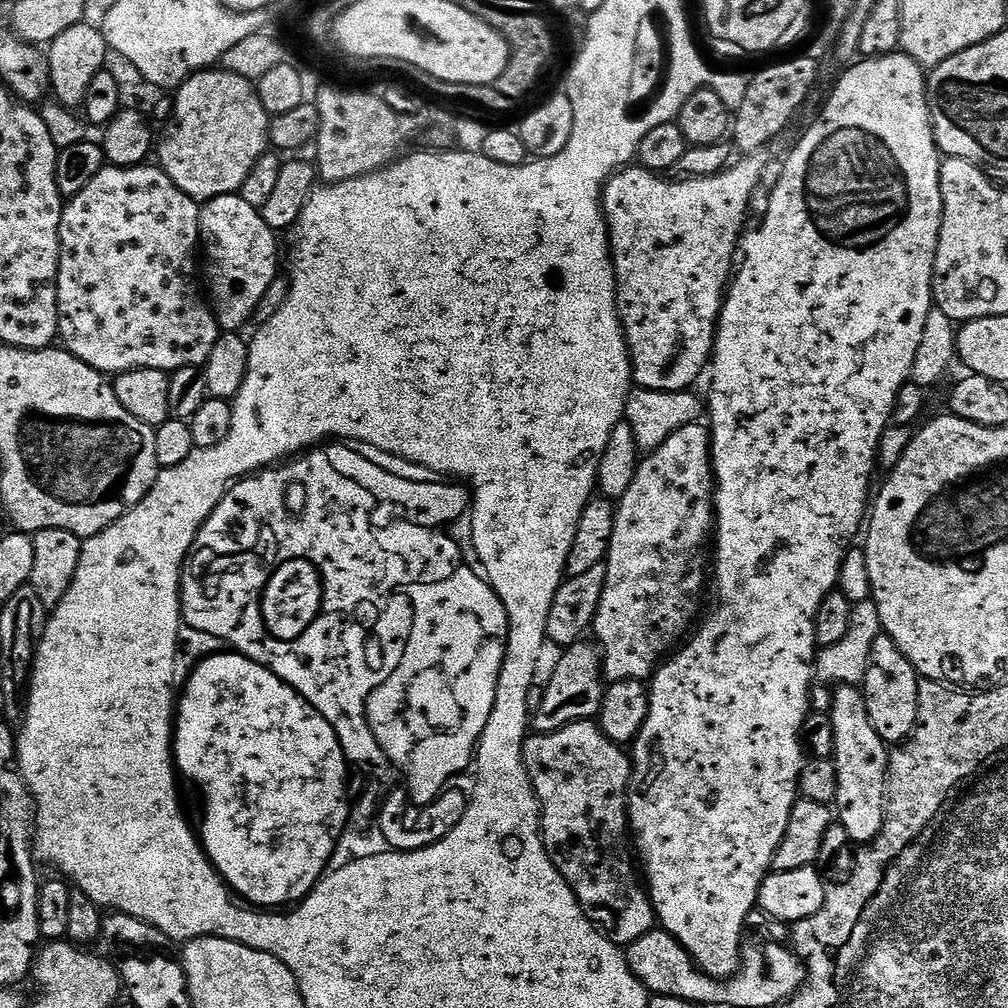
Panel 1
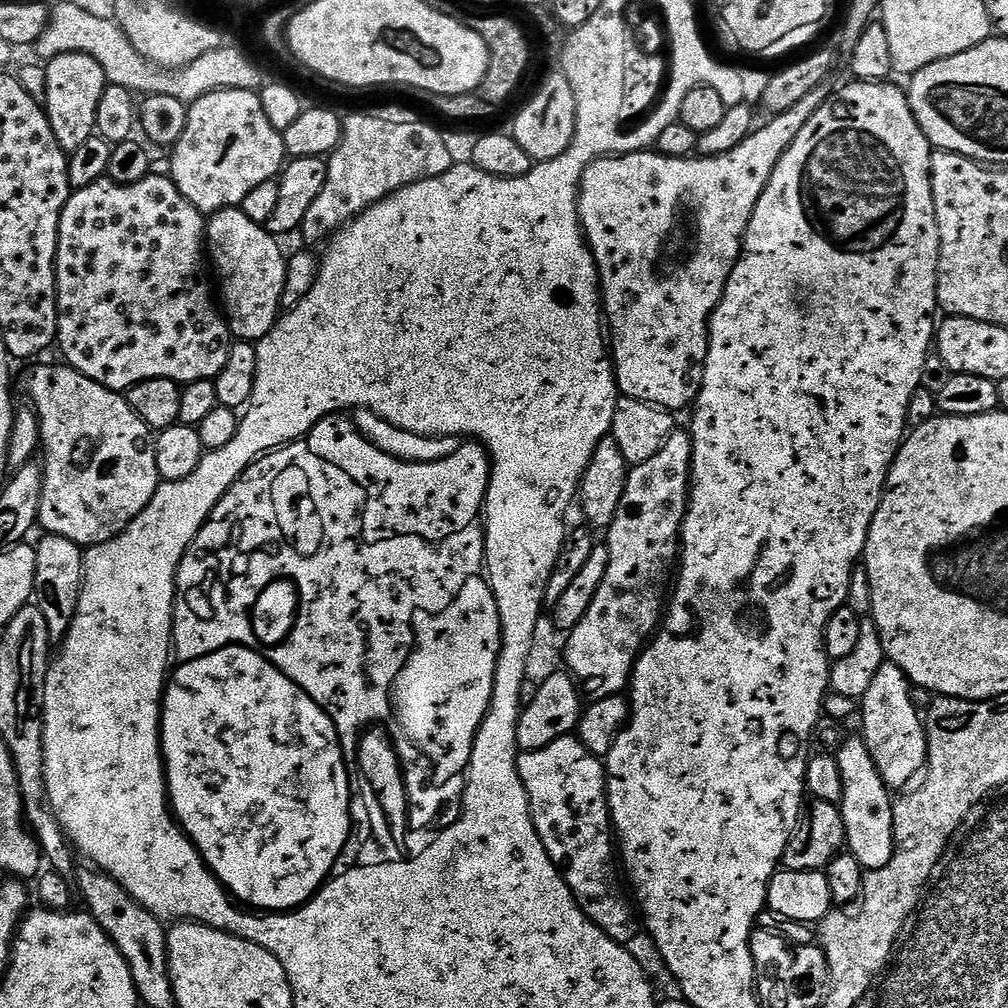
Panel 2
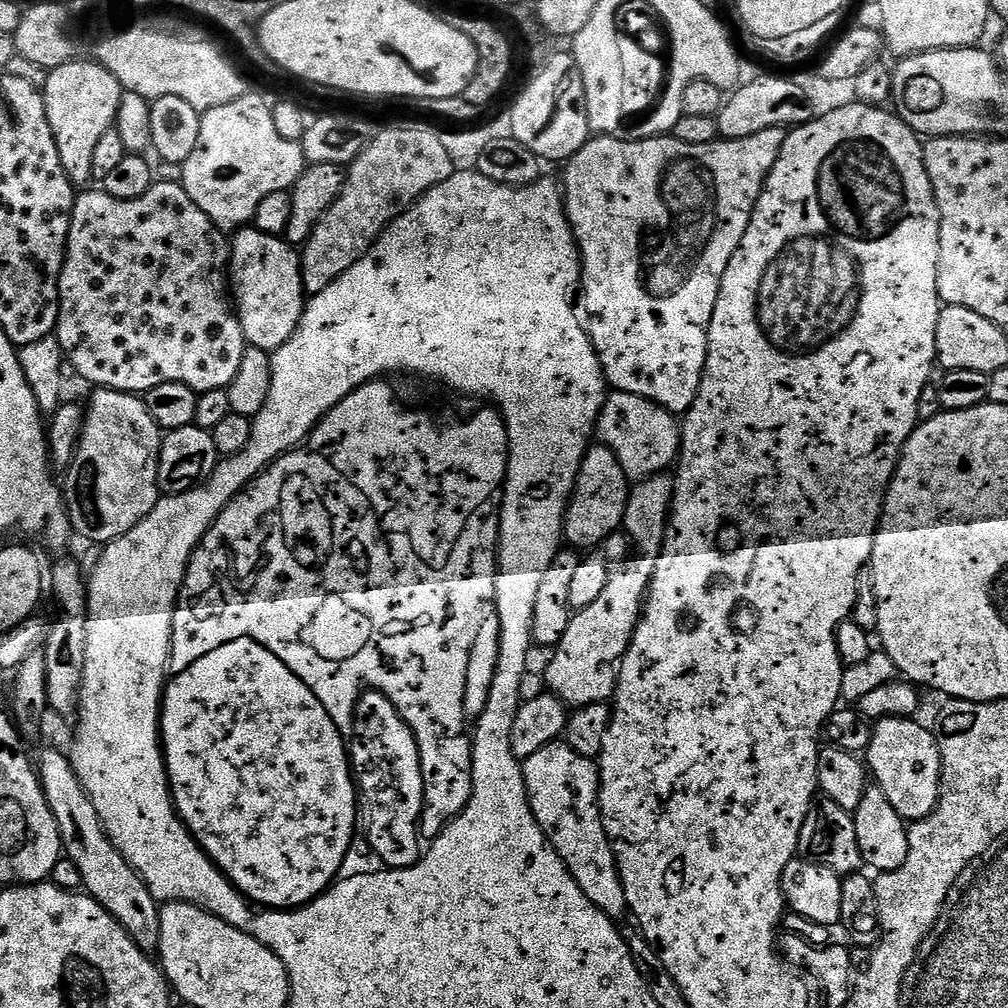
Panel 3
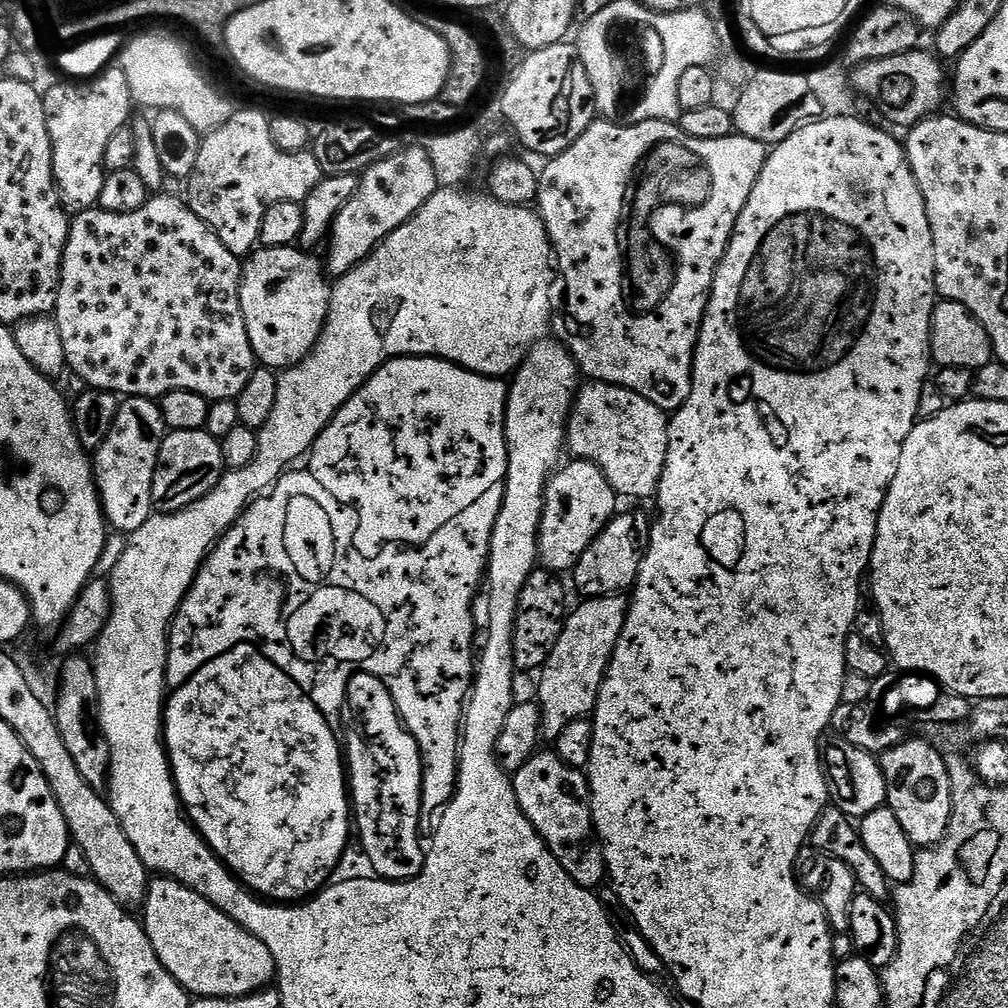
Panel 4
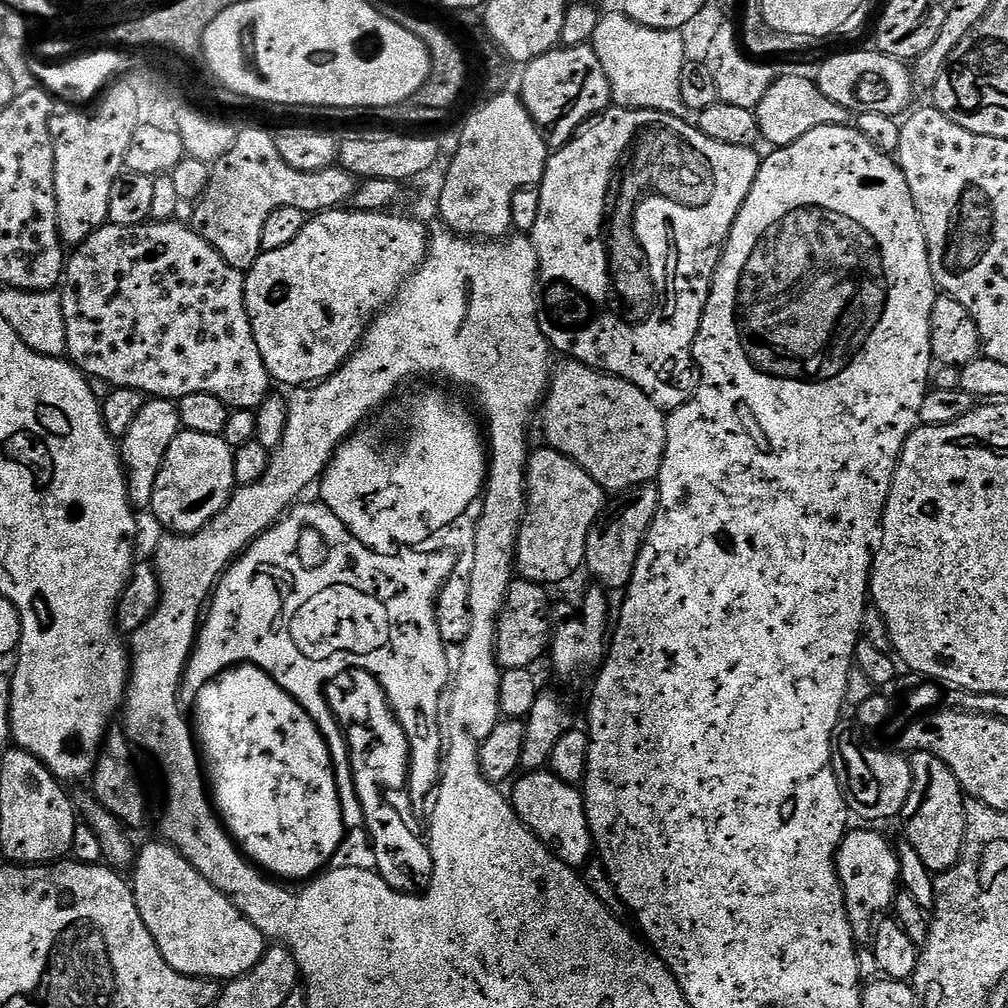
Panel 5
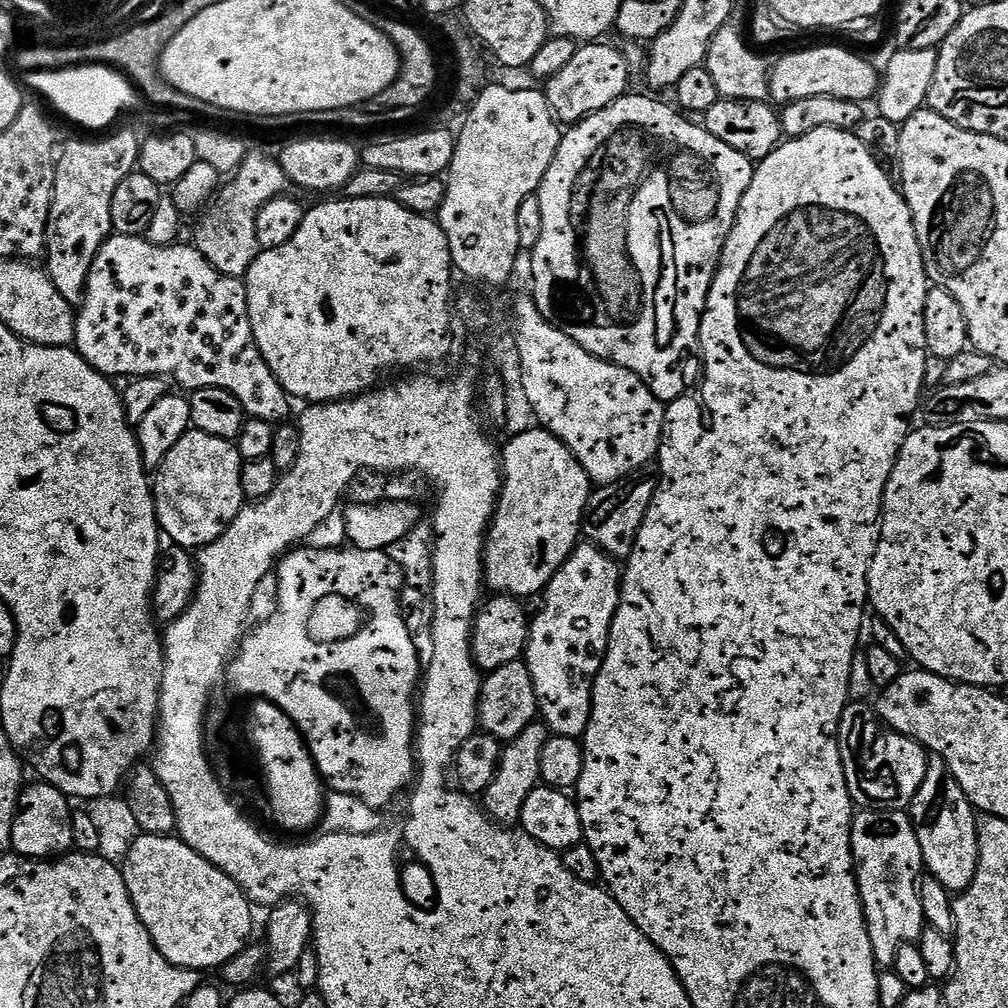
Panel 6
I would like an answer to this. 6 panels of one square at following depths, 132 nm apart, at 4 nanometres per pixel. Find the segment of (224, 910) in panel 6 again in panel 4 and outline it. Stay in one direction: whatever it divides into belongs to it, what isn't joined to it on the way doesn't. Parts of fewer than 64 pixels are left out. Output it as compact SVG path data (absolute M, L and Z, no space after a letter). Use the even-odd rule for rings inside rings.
M156 878L149 883L142 923L162 966L193 997L250 996L277 979L270 950L254 934L206 902L202 894L182 886L182 882Z

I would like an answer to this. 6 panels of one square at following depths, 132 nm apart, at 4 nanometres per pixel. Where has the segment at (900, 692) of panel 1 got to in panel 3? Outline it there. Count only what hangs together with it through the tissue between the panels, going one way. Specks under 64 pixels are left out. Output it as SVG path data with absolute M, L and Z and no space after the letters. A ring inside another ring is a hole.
M885 716L883 720L877 720L871 725L872 737L866 749L866 768L874 781L875 787L886 794L886 799L894 810L906 822L924 820L940 800L940 747L936 741L931 727L923 728L916 718L905 718L903 716Z

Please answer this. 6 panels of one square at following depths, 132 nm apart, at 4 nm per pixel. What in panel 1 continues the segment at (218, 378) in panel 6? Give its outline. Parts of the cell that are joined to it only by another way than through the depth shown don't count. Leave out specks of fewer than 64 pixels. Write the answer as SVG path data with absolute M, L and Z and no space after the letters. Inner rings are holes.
M105 166L92 179L78 195L71 197L65 203L64 213L62 214L62 222L60 223L60 265L58 266L58 278L56 279L56 289L58 290L58 318L60 319L59 339L62 341L63 347L71 352L73 356L77 356L82 362L86 362L86 366L90 366L95 372L103 372L105 374L119 374L129 372L130 370L138 370L139 368L149 368L150 370L162 370L169 374L177 372L180 368L200 368L205 365L207 359L210 358L214 344L218 342L222 329L216 322L215 311L200 297L200 288L196 285L196 252L198 256L198 245L200 244L200 210L201 205L192 197L186 195L181 188L178 187L173 180L164 173L164 169L159 166L137 166L134 168L117 168L115 166Z

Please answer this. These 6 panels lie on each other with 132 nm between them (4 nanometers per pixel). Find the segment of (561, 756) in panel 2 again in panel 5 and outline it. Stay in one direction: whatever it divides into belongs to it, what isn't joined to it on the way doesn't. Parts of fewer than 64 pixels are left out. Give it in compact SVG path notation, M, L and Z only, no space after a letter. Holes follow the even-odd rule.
M550 770L524 772L512 786L510 799L512 808L516 812L516 817L547 848L552 849L554 855L566 867L573 870L583 869L584 865L593 859L594 856L592 832L588 828L588 815L586 814L586 806L584 805L583 791L575 784L562 782Z

